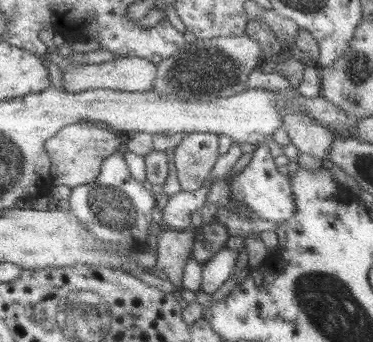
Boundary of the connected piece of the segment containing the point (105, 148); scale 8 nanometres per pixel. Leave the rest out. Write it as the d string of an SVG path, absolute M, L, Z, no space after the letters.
M84 121L60 131L58 135L51 137L46 143L53 163L54 185L68 185L68 187L75 188L79 185L95 182L103 159L114 154L118 145L126 140L126 134L118 136L112 130L100 129L92 121Z

